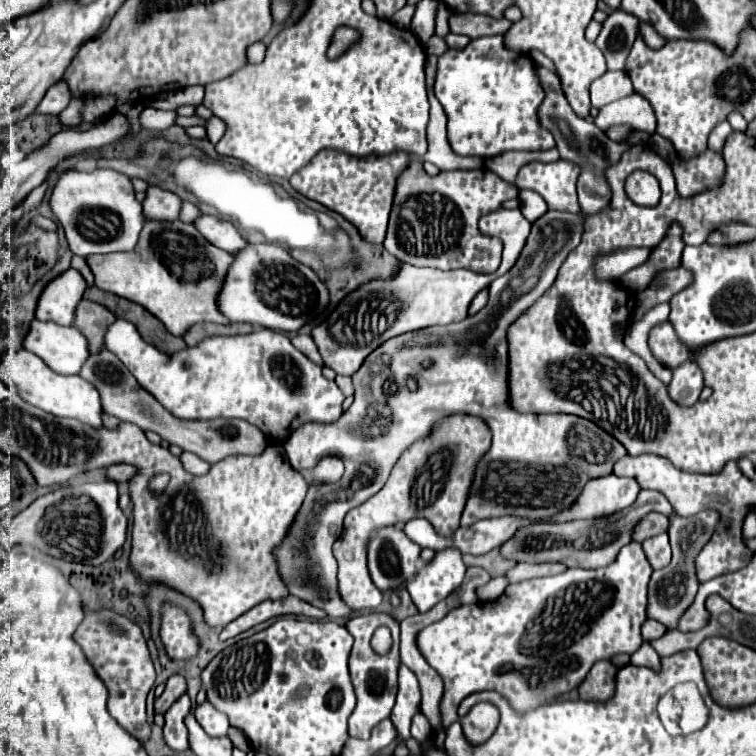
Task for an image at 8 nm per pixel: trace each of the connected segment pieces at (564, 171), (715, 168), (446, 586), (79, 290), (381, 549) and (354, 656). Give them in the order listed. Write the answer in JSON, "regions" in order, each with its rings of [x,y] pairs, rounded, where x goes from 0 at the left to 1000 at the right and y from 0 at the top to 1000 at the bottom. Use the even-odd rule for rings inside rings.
{"regions":[[[[739,210],[731,216],[697,216],[687,224],[681,245],[710,253],[726,276],[766,282],[763,269],[763,218]]],[[[933,197],[933,202],[925,202],[911,213],[896,208],[890,216],[896,253],[903,261],[914,261],[935,247],[951,245],[956,226],[959,226],[956,208],[951,202],[943,202],[943,197]]],[[[586,726],[552,758],[537,778],[554,808],[567,808],[586,795],[615,763],[615,745],[602,726]]],[[[89,356],[73,369],[67,369],[46,409],[46,419],[52,425],[73,425],[78,430],[94,430],[97,427],[97,414],[102,401],[110,396],[110,388],[115,382],[115,374],[110,364],[99,356]]],[[[530,697],[501,700],[485,721],[485,745],[493,771],[507,782],[525,776],[533,769],[541,769],[549,758],[549,742],[557,731],[557,724],[541,710]]],[[[493,808],[493,811],[470,813],[464,821],[456,824],[456,829],[470,843],[470,853],[467,853],[467,861],[462,869],[462,888],[464,888],[464,901],[467,901],[470,919],[472,919],[472,935],[462,948],[462,972],[472,975],[472,978],[485,978],[485,970],[493,964],[493,959],[512,951],[517,946],[520,933],[522,933],[525,888],[530,880],[530,872],[528,872],[528,821],[520,819],[515,811]],[[501,827],[512,827],[517,832],[520,858],[515,866],[499,866],[488,853],[491,840]]]]}

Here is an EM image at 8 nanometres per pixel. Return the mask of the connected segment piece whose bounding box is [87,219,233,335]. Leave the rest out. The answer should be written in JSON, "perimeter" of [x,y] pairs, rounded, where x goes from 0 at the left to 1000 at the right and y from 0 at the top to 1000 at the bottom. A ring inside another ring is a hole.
{"perimeter":[[[192,290],[192,303],[187,306],[187,313],[181,319],[181,329],[173,329],[171,335],[142,335],[134,340],[128,340],[128,337],[115,340],[115,351],[120,353],[120,358],[126,364],[126,377],[131,382],[160,390],[171,398],[189,403],[213,427],[218,427],[218,433],[229,443],[242,443],[253,430],[269,427],[269,425],[292,427],[292,430],[303,427],[290,414],[284,393],[295,377],[298,361],[300,361],[306,345],[308,345],[306,335],[298,335],[298,332],[287,329],[284,324],[279,324],[276,319],[271,319],[271,313],[266,308],[261,308],[261,303],[253,295],[197,292],[197,290]]]}

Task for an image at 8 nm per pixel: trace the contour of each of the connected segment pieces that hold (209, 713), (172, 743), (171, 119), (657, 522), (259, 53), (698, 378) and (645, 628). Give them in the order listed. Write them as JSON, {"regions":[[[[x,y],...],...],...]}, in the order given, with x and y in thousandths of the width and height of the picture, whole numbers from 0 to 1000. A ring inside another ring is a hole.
{"regions":[[[[271,927],[269,933],[261,933],[258,948],[261,948],[263,959],[271,964],[271,970],[276,970],[279,975],[295,975],[295,972],[300,972],[303,954],[300,954],[298,943],[290,943],[276,927]]],[[[242,917],[218,943],[218,980],[231,993],[250,991],[247,980],[247,962],[245,962],[245,946],[253,940],[253,925],[247,917]]],[[[194,142],[187,149],[187,168],[200,173],[216,173],[231,163],[231,155],[234,155],[231,147],[210,147],[210,144]]],[[[858,679],[837,697],[837,713],[848,718],[851,713],[858,713],[858,710],[866,710],[872,705],[880,705],[882,697],[885,697],[885,687],[880,681]]],[[[345,54],[329,60],[327,62],[327,73],[324,73],[327,83],[345,83],[351,78],[351,67],[353,67],[353,62]]],[[[914,478],[903,480],[890,491],[890,504],[885,507],[885,525],[898,530],[898,536],[919,536],[925,530],[925,520],[930,515],[930,496],[925,485]]],[[[856,819],[851,827],[848,827],[848,837],[851,837],[851,845],[853,848],[864,848],[864,845],[872,845],[880,840],[880,827],[874,827],[872,821],[864,821],[864,819]]]]}

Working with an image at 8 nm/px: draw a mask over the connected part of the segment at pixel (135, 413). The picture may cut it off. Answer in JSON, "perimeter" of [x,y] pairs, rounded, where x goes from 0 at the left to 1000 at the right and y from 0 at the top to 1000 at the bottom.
{"perimeter":[[[136,462],[134,467],[118,470],[118,478],[112,478],[104,496],[112,499],[112,504],[118,504],[134,520],[134,536],[136,536],[139,546],[152,549],[160,557],[171,557],[171,560],[187,565],[189,570],[205,570],[224,589],[234,589],[242,597],[258,599],[261,604],[266,604],[269,610],[274,610],[279,615],[287,610],[295,610],[298,604],[306,604],[306,602],[340,604],[353,591],[351,575],[337,562],[319,557],[319,554],[292,554],[290,552],[290,554],[279,554],[279,557],[247,557],[247,554],[229,552],[218,538],[213,538],[213,533],[200,520],[194,520],[181,507],[181,501],[171,493],[171,488],[142,462]]]}

